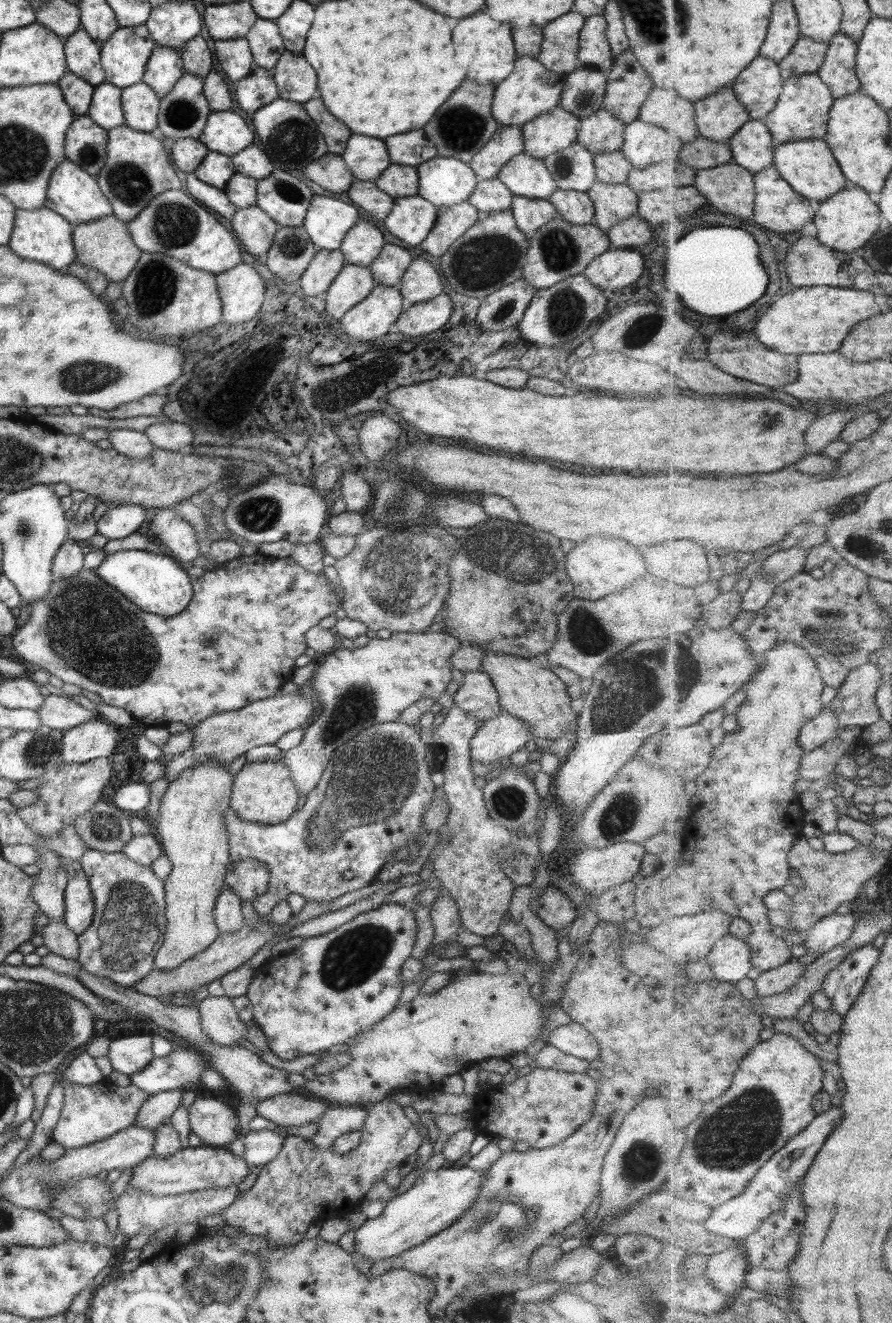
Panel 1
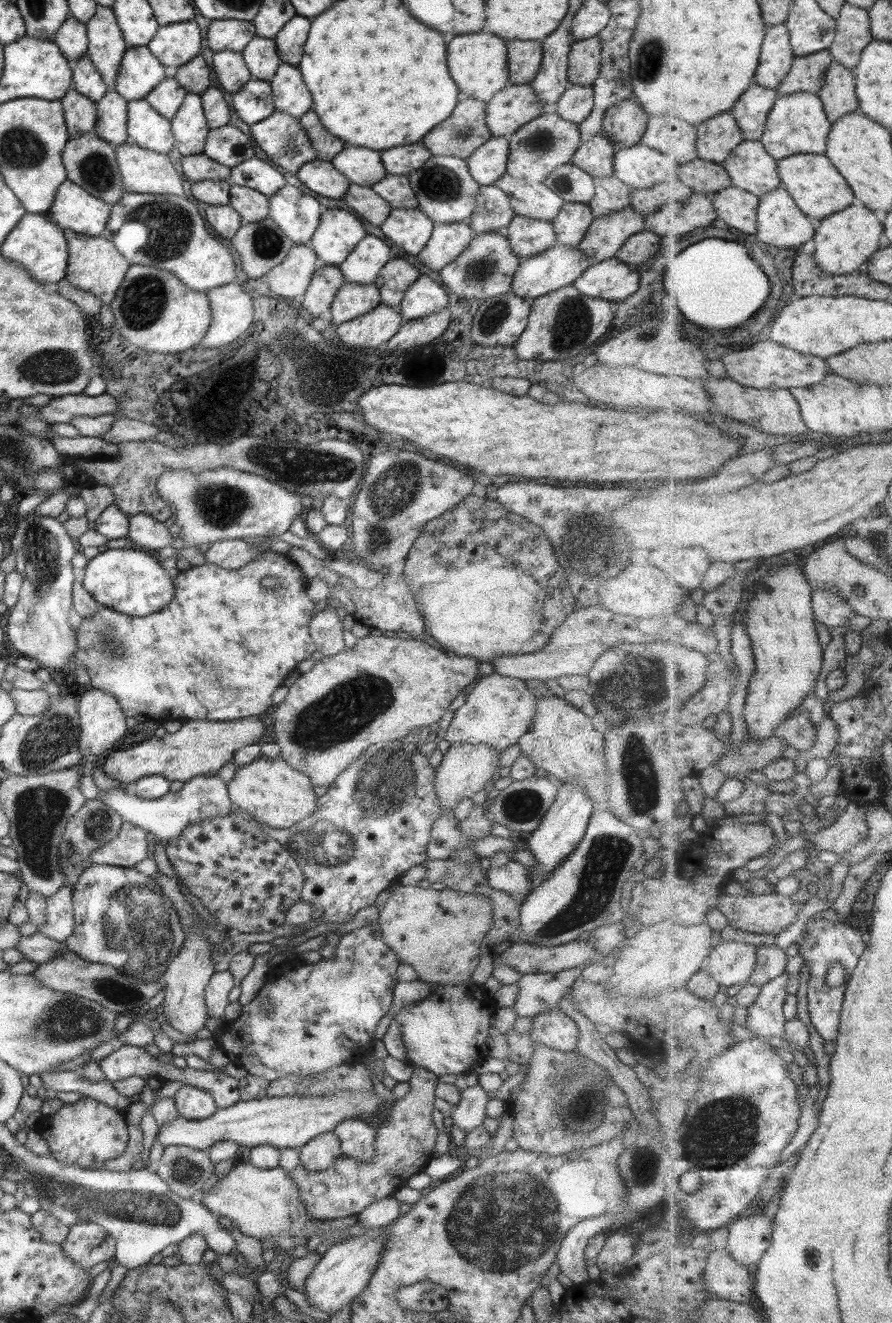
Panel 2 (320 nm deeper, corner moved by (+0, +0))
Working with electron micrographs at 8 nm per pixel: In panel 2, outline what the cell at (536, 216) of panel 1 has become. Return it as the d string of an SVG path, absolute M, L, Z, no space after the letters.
M514 215L504 231L512 253L527 258L556 245L553 226L545 220Z

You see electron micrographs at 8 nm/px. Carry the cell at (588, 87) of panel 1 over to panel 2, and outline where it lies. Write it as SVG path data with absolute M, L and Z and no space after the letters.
M569 85L556 102L556 113L561 120L579 124L592 109L591 86Z

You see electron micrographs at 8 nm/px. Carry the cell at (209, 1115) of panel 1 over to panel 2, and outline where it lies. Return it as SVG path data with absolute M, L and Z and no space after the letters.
M182 1085L177 1089L172 1099L178 1116L187 1120L203 1120L217 1109L208 1092L189 1085Z

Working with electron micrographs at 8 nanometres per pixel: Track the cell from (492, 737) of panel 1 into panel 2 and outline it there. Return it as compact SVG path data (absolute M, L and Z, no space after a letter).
M451 743L434 771L433 790L440 806L440 815L453 810L459 798L471 798L487 784L493 771L497 770L498 755L499 752L488 744Z

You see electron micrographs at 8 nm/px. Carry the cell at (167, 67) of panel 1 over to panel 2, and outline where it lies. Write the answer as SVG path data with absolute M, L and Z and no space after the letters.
M171 71L144 99L157 114L170 121L181 106L185 95L185 90L177 85Z

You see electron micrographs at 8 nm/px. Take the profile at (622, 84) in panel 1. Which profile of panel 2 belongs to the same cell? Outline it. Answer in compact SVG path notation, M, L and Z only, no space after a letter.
M630 94L605 112L601 134L615 151L640 142L649 116L643 112L636 98Z

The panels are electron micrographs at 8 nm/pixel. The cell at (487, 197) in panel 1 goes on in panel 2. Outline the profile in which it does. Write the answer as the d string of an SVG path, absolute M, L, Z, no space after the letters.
M494 184L480 186L467 223L474 235L505 231L514 215L512 206L502 190Z

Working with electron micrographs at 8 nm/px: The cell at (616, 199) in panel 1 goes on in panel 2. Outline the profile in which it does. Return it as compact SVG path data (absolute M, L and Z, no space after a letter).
M628 205L617 212L610 212L609 214L593 218L587 233L583 235L583 238L576 247L586 256L590 264L593 265L603 260L613 259L616 252L631 235L642 231L644 231L644 219Z

